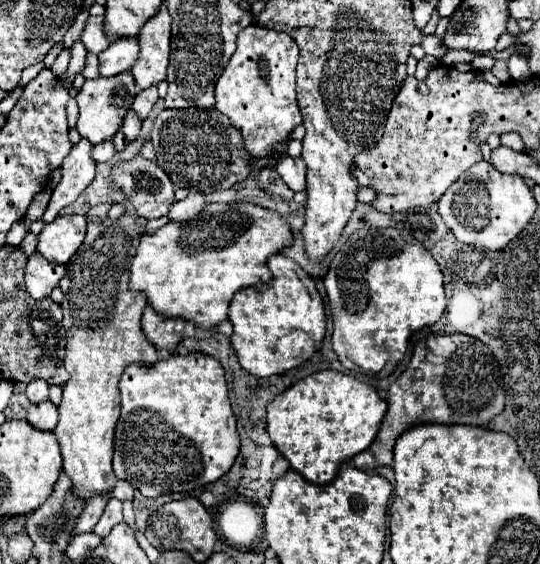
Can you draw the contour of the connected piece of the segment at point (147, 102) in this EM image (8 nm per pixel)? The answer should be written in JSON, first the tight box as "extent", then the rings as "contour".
{"extent":[131,87,159,121],"contour":[[[153,87],[153,89],[145,89],[145,91],[141,91],[141,93],[135,97],[131,109],[133,109],[135,115],[143,121],[143,119],[149,115],[149,111],[153,109],[153,105],[155,105],[157,99],[159,99],[159,97],[157,97],[157,87]]]}

